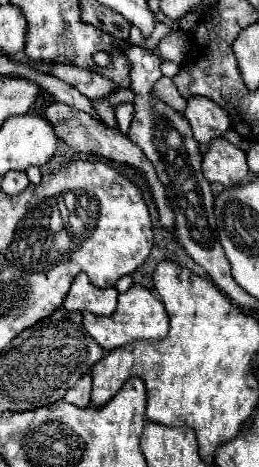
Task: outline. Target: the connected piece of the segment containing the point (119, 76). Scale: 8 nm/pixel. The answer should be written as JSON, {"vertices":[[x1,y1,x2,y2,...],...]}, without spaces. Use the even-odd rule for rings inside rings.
{"vertices":[[111,50,111,64,109,66,95,66,95,72,101,74,103,78,111,78,115,82,117,90,119,88,131,88,131,72,127,66,127,56,121,50]]}

